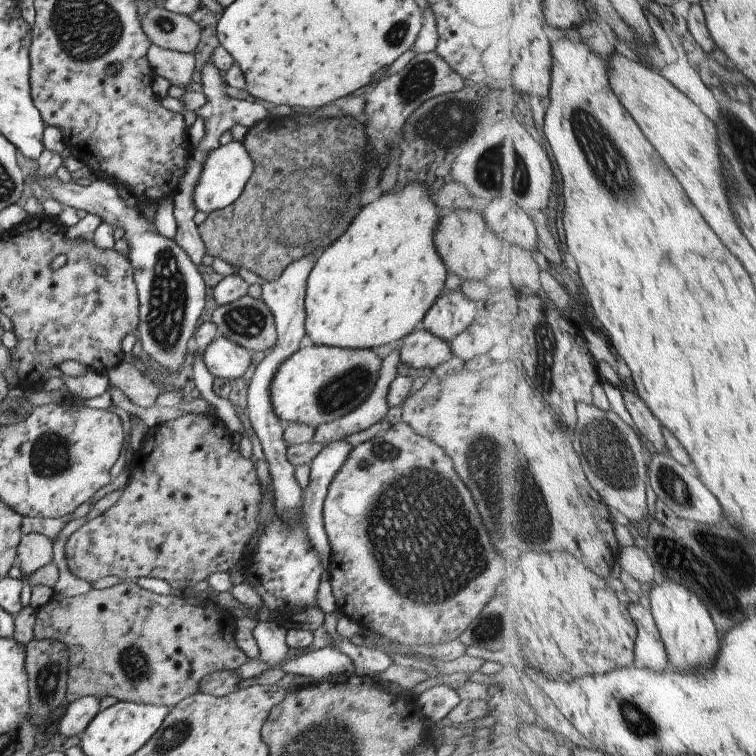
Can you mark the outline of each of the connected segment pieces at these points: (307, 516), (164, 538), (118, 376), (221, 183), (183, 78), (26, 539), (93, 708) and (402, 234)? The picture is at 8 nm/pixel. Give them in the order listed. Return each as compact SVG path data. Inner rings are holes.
M343 440L331 441L315 454L315 456L310 461L310 471L308 476L307 486L303 488L303 512L301 515L302 524L305 527L305 534L307 534L307 540L309 544L313 546L313 550L319 554L319 560L321 560L321 566L324 569L328 568L329 561L329 545L328 540L322 525L322 506L325 500L325 495L327 494L327 488L333 480L333 476L337 474L337 470L341 468L341 465L349 452L353 450L353 446L349 442L343 442Z
M187 413L174 420L149 428L145 435L144 444L141 444L141 448L133 453L133 461L129 468L129 481L121 492L119 500L89 522L83 523L67 537L62 558L65 560L65 566L69 568L69 572L88 583L93 583L99 578L105 578L107 575L115 575L122 581L135 581L138 578L159 578L166 582L170 588L190 588L197 582L203 582L209 574L229 572L229 569L241 560L243 548L247 546L252 535L257 531L260 532L260 522L257 516L258 505L261 500L260 486L255 476L252 461L243 458L238 450L231 450L231 444L231 434L214 415Z
M124 361L107 370L108 382L117 386L121 392L131 401L131 404L139 408L153 406L158 395L158 389L141 374L140 366L125 363Z
M231 141L227 142L227 144L221 144L221 146L217 145L217 148L209 150L205 160L203 160L201 174L199 174L197 182L195 182L193 194L191 194L193 208L197 212L205 212L205 214L209 215L230 206L239 198L239 194L241 194L245 182L249 180L253 170L254 163L242 142Z
M150 42L146 57L155 75L165 78L173 86L189 87L194 66L193 54L173 52Z
M39 532L22 534L16 546L16 563L21 574L31 574L51 560L54 561L52 545L46 536Z
M85 696L70 702L57 724L56 733L61 738L73 738L85 730L89 721L99 712L99 699L95 696Z
M407 182L405 186L401 184L401 188L394 188L389 191L391 194L383 194L375 201L359 208L359 211L351 220L351 226L343 232L343 236L339 236L337 242L332 241L327 248L322 249L314 260L313 266L306 278L304 290L304 308L305 308L305 334L309 336L312 344L327 347L343 347L350 349L371 349L375 346L385 346L389 342L397 342L399 338L403 338L407 332L411 332L413 328L417 328L417 324L421 322L423 315L435 299L442 293L443 282L446 278L446 268L442 260L439 258L438 252L433 244L433 230L437 220L441 218L441 210L435 206L433 196L427 196L427 192L423 190L421 184L411 184Z

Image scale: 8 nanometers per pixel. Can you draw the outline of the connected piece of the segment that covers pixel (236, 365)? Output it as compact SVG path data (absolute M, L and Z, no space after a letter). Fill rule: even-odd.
M217 334L213 342L203 350L203 362L209 374L215 378L239 378L250 364L250 353L229 338Z

